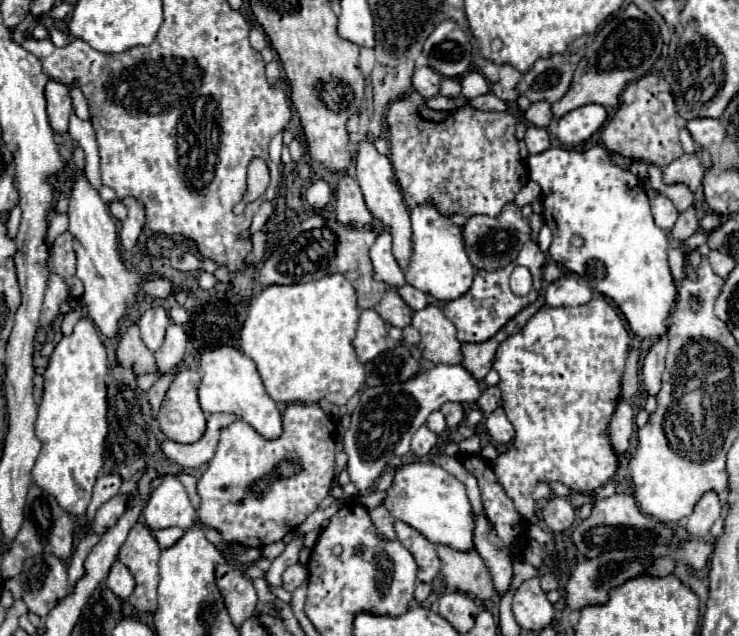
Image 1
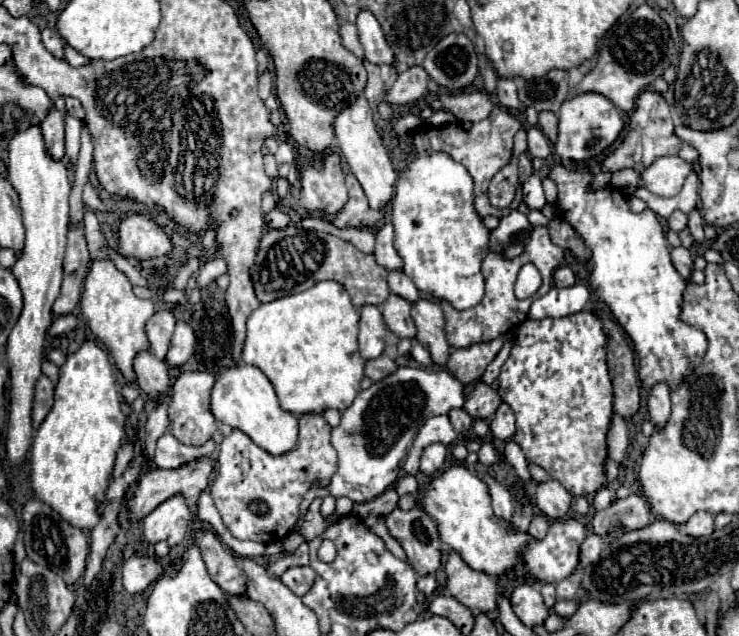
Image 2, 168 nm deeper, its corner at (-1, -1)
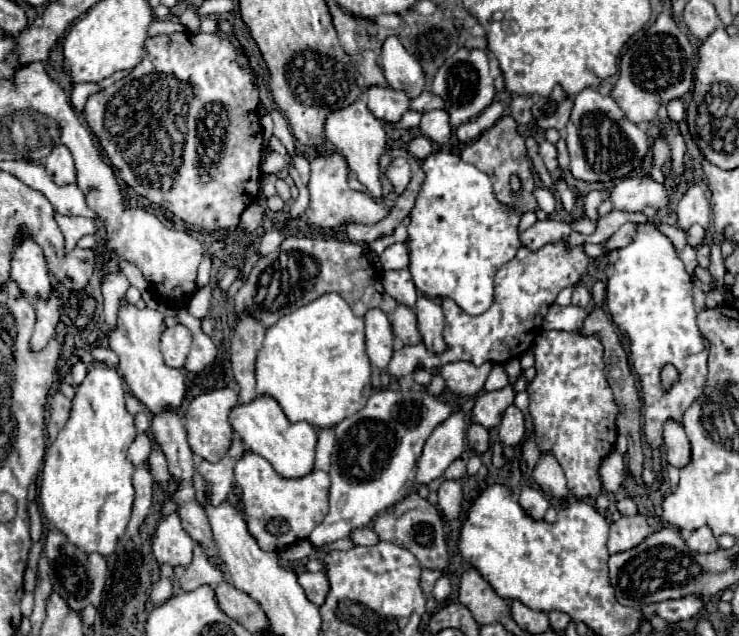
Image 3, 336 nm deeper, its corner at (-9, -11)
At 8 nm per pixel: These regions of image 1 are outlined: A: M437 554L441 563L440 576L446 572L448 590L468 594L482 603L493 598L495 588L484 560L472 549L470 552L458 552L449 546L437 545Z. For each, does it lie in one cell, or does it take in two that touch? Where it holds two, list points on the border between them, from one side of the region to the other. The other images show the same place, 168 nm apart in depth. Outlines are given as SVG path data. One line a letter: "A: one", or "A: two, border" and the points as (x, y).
A: one

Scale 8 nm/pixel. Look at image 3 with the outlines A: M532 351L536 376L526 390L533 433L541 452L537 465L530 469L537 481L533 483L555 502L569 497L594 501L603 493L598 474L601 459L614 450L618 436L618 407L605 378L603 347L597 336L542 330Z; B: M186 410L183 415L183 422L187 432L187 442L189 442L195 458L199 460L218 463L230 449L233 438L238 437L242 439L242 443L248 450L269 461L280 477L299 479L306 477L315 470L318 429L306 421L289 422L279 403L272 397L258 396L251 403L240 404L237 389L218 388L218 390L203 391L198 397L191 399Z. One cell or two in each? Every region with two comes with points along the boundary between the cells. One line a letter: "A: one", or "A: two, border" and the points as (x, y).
A: two, border (541, 452), (549, 451), (556, 458), (562, 468), (569, 496)
B: two, border (240, 405), (236, 406), (228, 415), (235, 436)

